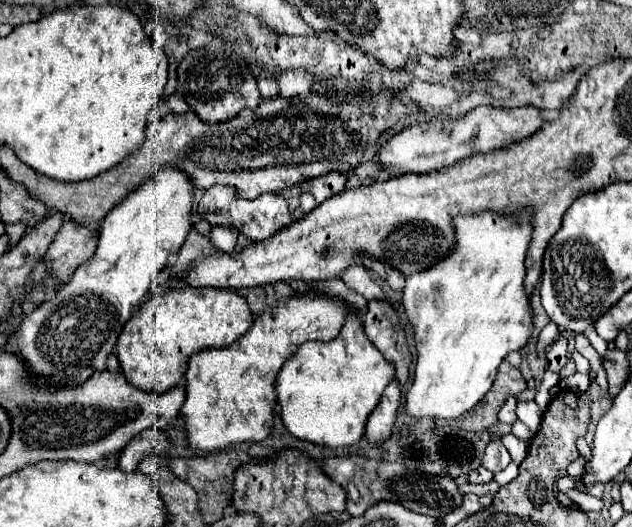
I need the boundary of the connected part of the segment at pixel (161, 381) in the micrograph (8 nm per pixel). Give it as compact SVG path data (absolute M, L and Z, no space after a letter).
M171 289L165 295L153 297L147 305L143 305L125 325L123 333L119 335L115 353L121 363L121 371L125 379L141 389L141 391L155 391L155 393L167 393L169 389L183 383L187 361L193 353L209 349L209 347L225 347L237 341L241 335L245 335L255 317L247 305L247 301L237 295L233 289Z

